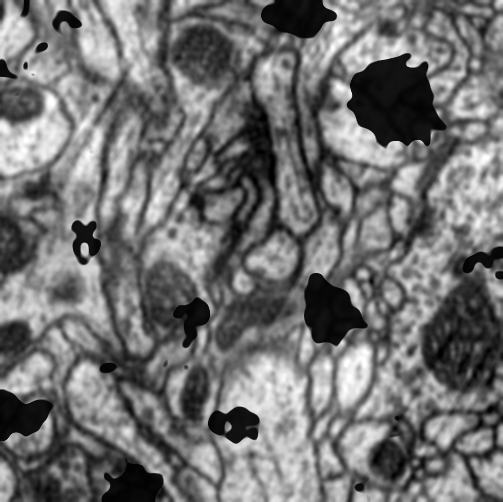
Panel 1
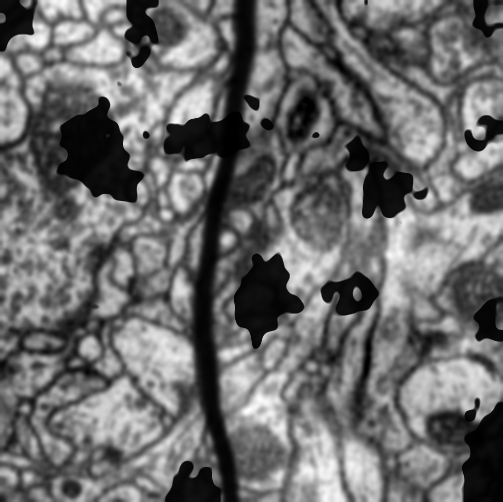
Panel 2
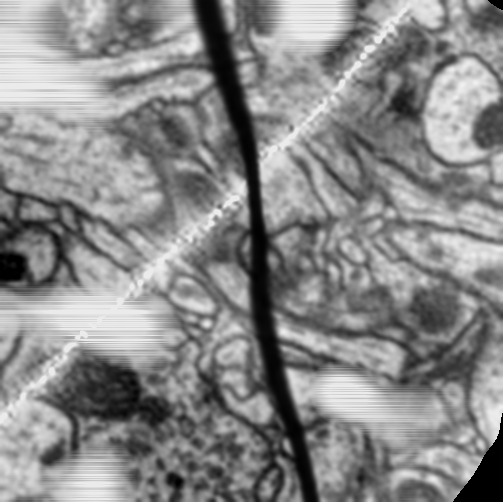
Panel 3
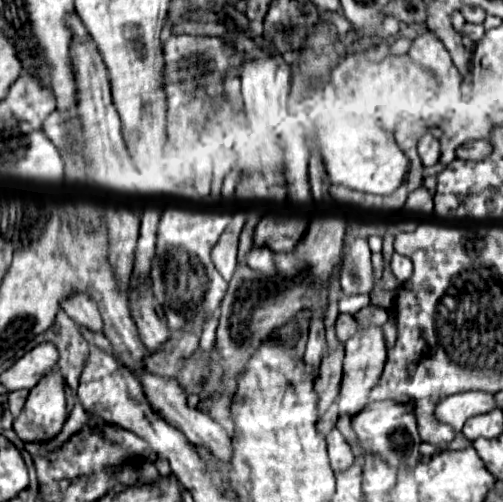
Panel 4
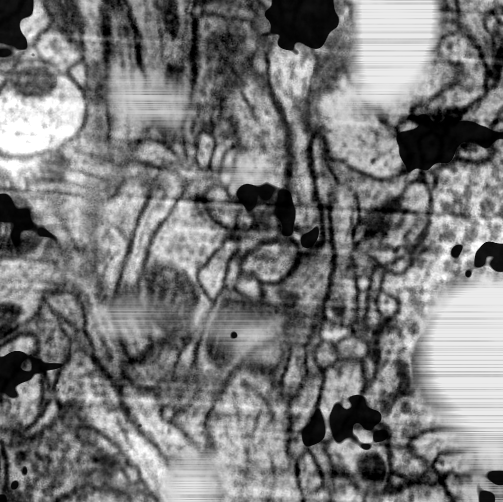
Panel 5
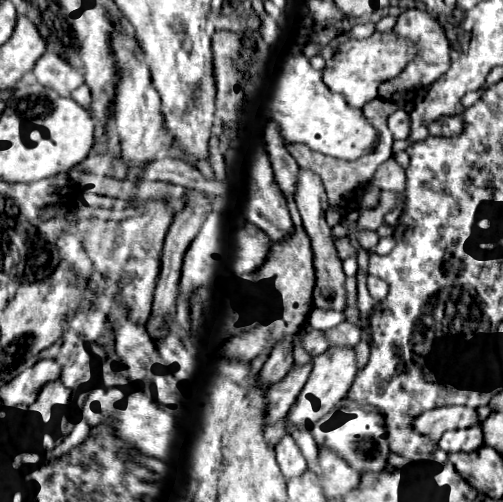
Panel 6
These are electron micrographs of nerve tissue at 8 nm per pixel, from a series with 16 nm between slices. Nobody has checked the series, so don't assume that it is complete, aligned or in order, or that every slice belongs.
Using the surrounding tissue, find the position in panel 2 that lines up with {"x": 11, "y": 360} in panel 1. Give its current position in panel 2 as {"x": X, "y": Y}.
{"x": 495, "y": 175}

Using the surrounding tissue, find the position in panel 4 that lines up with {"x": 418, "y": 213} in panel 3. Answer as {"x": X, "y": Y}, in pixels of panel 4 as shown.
{"x": 120, "y": 156}

